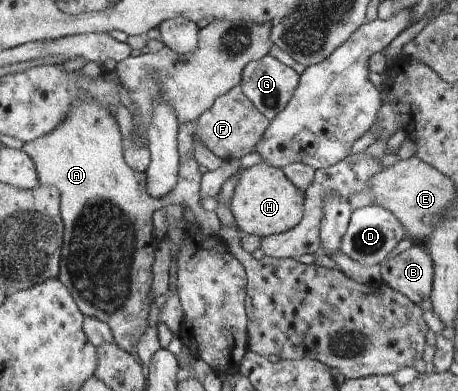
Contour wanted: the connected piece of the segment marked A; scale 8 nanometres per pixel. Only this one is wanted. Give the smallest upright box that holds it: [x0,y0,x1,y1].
[22,98,163,356]

